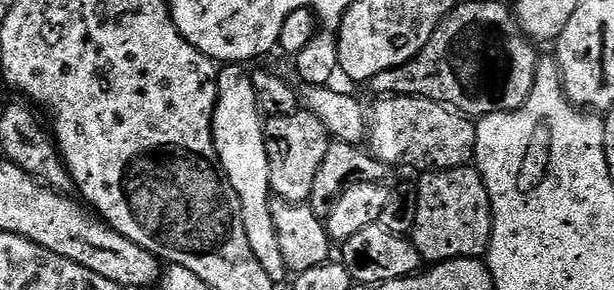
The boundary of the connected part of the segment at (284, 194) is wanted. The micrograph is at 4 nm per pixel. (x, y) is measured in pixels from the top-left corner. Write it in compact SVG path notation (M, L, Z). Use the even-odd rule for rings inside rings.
M304 109L287 117L266 118L263 126L267 161L271 169L270 192L276 198L286 199L288 203L308 204L315 177L319 174L319 165L323 165L323 157L327 157L331 142L329 130L323 125L323 121L319 121L319 117Z

